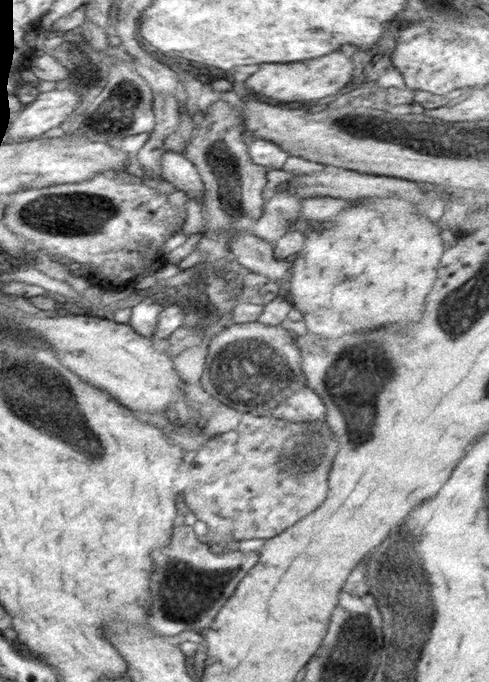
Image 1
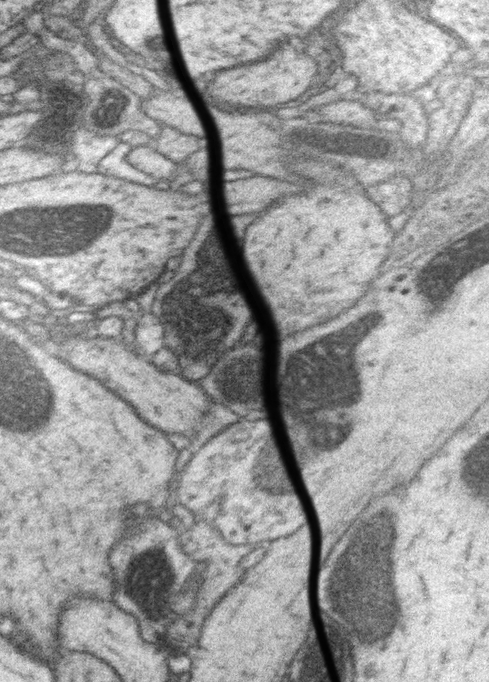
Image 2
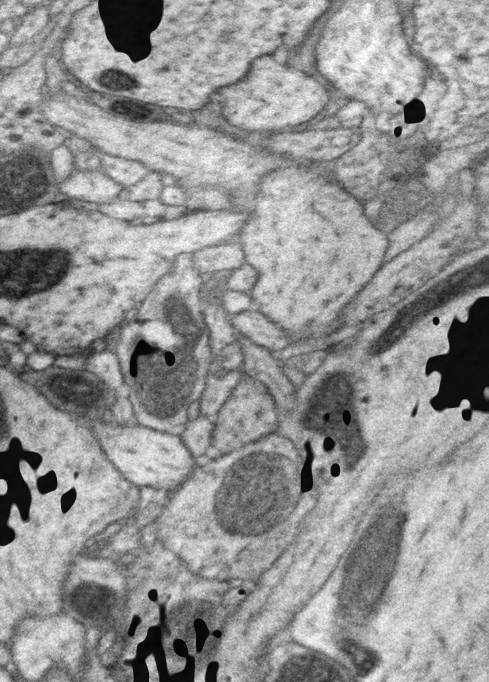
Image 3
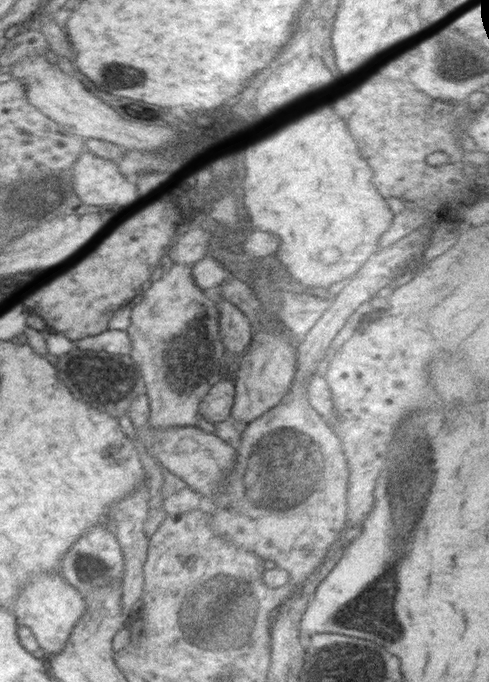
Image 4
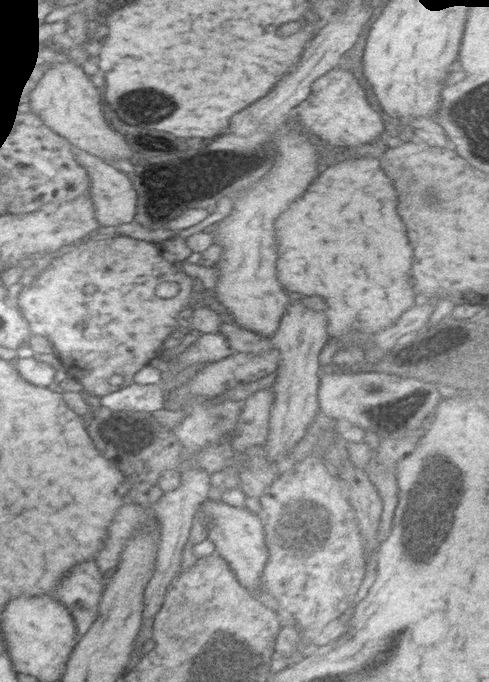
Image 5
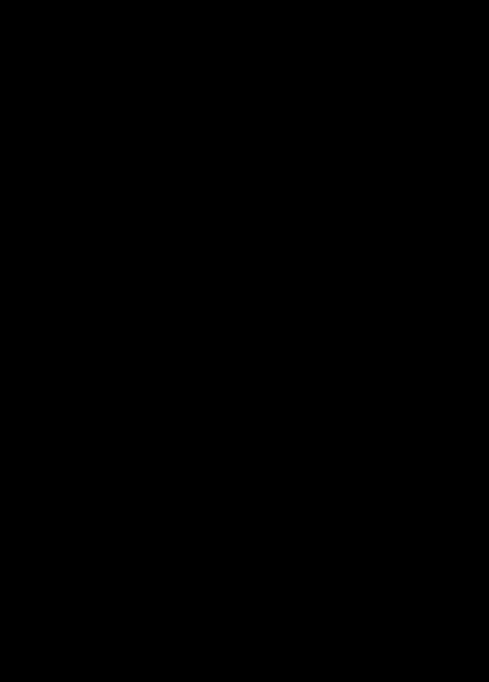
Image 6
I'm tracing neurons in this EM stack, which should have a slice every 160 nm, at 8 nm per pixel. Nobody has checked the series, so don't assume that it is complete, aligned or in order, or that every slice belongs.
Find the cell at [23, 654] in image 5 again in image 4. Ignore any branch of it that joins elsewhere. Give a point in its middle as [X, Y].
[51, 607]

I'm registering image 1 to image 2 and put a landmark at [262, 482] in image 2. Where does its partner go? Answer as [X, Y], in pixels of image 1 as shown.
[274, 473]

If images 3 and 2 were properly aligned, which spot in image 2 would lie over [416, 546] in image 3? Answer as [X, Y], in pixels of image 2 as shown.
[425, 511]

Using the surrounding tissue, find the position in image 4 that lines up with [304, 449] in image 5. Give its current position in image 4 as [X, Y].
[287, 383]

